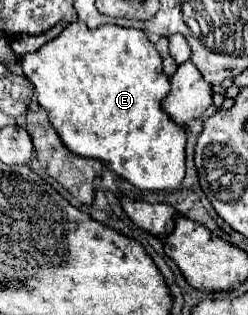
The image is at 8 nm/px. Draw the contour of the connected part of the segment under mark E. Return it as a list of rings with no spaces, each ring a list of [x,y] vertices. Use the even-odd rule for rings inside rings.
[[[77,20],[55,40],[43,44],[37,52],[21,58],[25,78],[33,84],[37,102],[49,112],[49,120],[65,148],[83,158],[97,158],[115,174],[143,190],[177,188],[185,176],[185,132],[163,110],[161,100],[169,92],[169,78],[163,74],[161,56],[143,30],[131,30],[115,24],[87,28]]]

